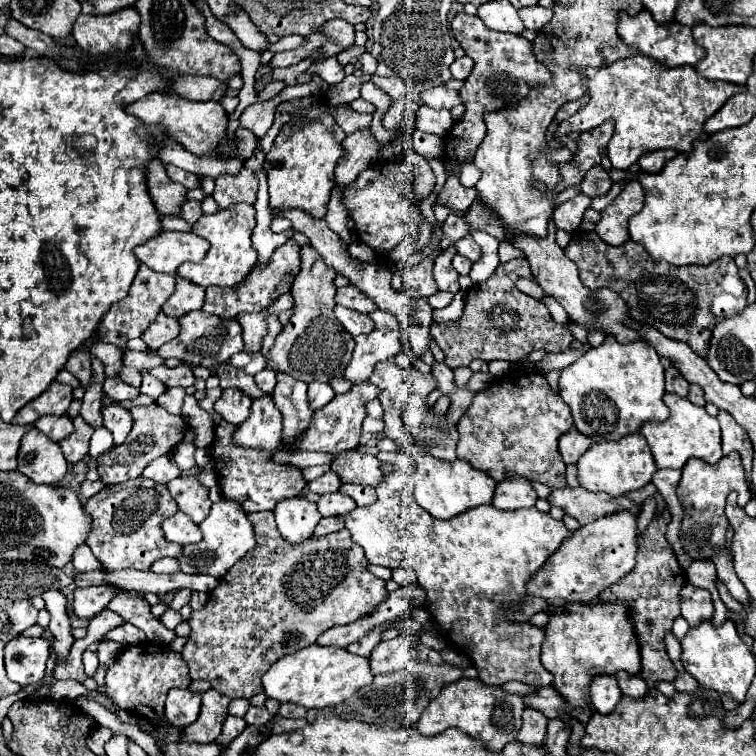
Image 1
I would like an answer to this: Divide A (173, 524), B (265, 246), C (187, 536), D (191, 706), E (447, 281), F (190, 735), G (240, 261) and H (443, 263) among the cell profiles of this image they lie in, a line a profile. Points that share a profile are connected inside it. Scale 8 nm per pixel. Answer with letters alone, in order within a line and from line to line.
A C
B
D
E H
F
G

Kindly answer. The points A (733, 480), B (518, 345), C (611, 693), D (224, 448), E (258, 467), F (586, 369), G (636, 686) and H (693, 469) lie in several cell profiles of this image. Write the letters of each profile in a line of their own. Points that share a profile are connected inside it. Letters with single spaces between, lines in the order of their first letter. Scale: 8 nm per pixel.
A H
B
C
D E
F
G

